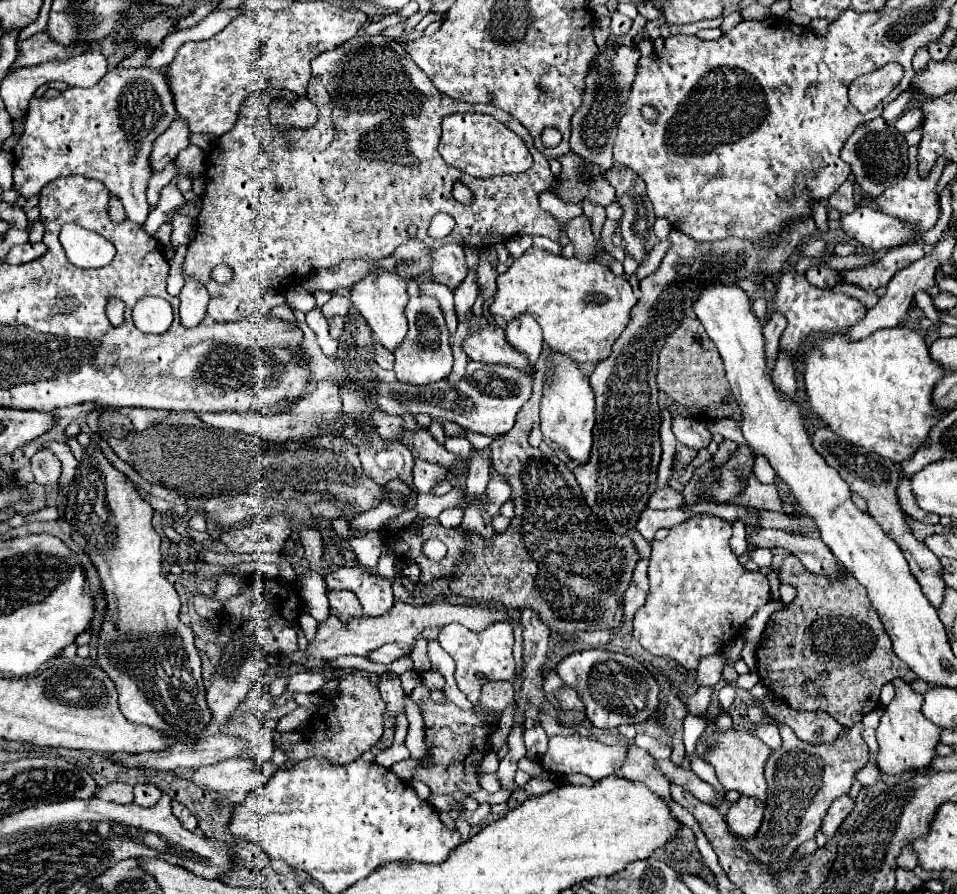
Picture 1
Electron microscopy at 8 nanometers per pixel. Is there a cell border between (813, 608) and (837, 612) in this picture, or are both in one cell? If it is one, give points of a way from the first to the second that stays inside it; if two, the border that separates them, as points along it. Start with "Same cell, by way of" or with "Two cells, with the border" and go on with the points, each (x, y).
Same cell, by way of (826, 604)

